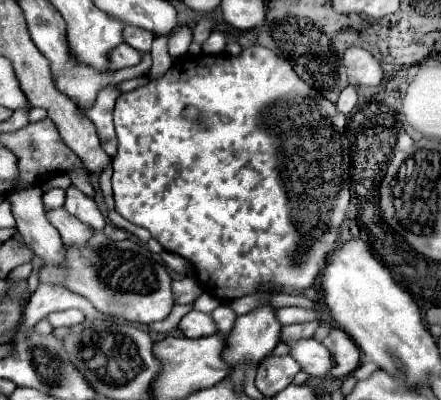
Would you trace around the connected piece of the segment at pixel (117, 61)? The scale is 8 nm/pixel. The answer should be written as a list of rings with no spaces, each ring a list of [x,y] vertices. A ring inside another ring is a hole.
[[[121,43],[119,47],[115,47],[109,55],[111,59],[111,69],[117,71],[117,69],[123,69],[123,67],[133,67],[141,61],[141,53],[135,51],[133,47],[127,47],[127,43]]]

